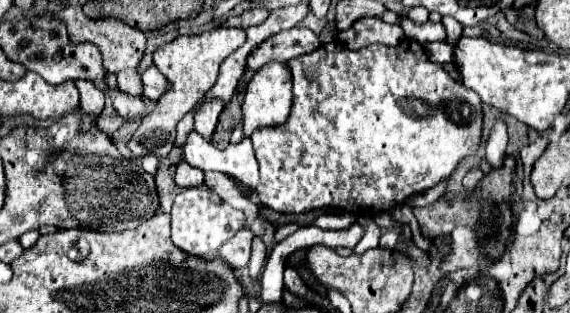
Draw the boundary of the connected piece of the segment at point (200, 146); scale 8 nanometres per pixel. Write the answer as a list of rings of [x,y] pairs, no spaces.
[[[191,130],[185,140],[183,154],[185,160],[199,170],[225,172],[249,188],[255,188],[259,182],[259,166],[251,138],[247,136],[235,145],[229,144],[225,150],[217,150],[209,140]]]

